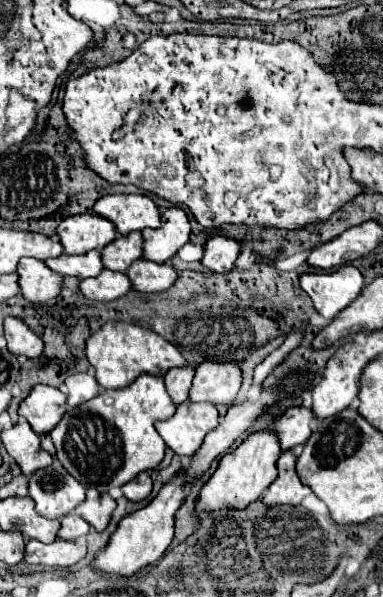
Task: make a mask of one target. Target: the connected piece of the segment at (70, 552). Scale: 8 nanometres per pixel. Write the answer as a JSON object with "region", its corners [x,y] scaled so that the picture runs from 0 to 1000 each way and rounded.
{"region":[[[149,901],[133,911],[76,905],[65,915],[70,945],[112,945],[112,948],[138,948],[138,951],[191,948],[222,928],[227,928],[227,915],[217,908],[175,908],[159,901]]]}

